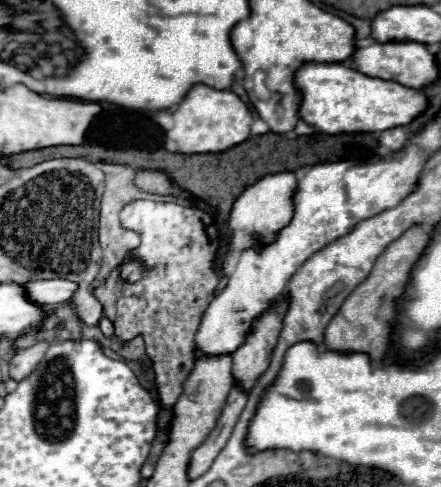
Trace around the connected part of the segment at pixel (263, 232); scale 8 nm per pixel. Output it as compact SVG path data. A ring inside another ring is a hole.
M294 172L264 176L254 186L248 186L240 194L240 198L234 202L234 208L230 214L230 228L232 228L230 248L234 248L234 250L248 248L254 242L254 238L252 238L254 232L258 232L262 236L262 242L274 240L274 232L284 228L292 218L294 188L296 188L296 174Z

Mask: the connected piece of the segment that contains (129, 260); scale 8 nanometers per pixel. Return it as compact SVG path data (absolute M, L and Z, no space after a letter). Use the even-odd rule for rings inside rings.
M126 256L120 262L120 278L126 282L138 282L146 272L146 266L136 256Z

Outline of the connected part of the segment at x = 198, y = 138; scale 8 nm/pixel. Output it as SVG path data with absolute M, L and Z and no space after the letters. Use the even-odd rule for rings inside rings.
M196 84L176 108L172 118L174 128L168 132L168 138L172 138L184 154L224 152L226 148L250 138L252 112L232 90L216 90L206 84Z

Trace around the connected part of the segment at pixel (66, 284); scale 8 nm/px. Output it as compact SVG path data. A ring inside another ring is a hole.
M38 280L38 282L26 282L24 284L28 290L28 296L42 306L56 306L56 304L64 304L70 302L70 298L76 294L78 284L70 282L70 280Z

